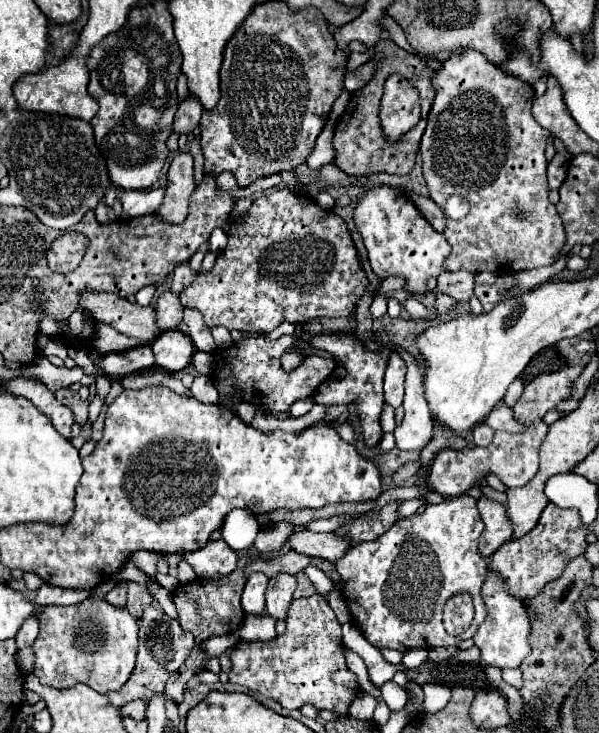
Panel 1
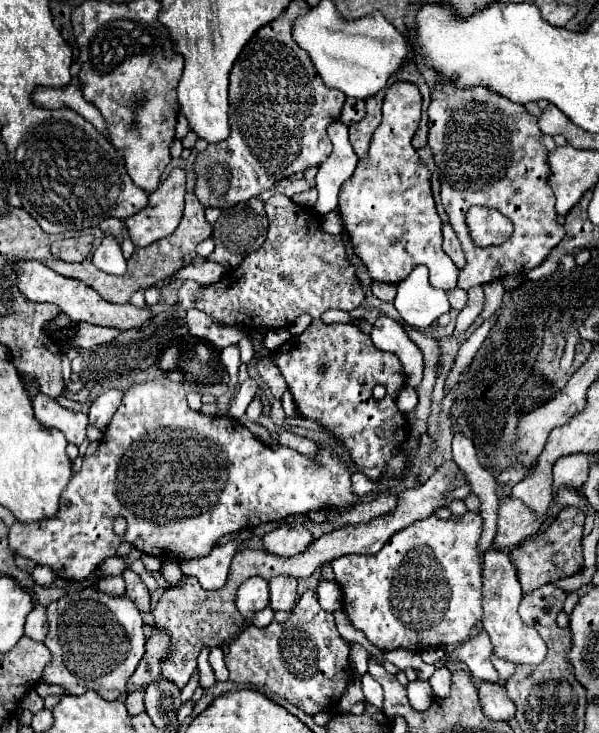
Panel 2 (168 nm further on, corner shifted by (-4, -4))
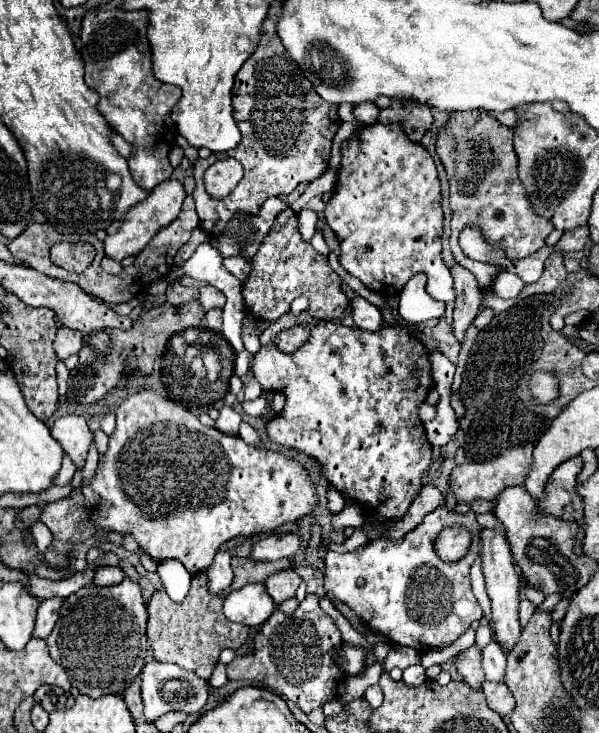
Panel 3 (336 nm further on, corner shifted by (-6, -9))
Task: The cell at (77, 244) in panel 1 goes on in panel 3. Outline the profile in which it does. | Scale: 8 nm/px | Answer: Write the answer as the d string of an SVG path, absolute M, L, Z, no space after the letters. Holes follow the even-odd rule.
M56 243L50 249L50 259L58 267L82 273L94 259L94 247L90 243Z

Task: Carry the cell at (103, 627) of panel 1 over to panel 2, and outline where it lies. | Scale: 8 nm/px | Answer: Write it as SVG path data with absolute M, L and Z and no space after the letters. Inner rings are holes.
M94 586L64 594L48 606L48 622L50 632L44 644L52 652L52 662L46 666L42 678L48 684L66 688L66 692L74 696L94 690L106 700L118 700L142 660L146 644L144 618L128 594L106 596Z

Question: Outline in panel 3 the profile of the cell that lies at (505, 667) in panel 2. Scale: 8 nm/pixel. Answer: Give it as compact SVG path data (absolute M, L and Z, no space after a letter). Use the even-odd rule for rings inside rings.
M494 641L482 649L482 669L490 681L506 679L506 653Z

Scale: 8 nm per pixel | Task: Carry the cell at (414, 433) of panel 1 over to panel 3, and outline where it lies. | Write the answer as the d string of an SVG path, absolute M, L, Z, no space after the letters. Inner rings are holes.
M356 297L350 301L350 307L352 307L352 317L356 321L356 325L364 331L380 331L384 327L384 317L382 317L382 311L380 307L368 303L366 299L362 297Z

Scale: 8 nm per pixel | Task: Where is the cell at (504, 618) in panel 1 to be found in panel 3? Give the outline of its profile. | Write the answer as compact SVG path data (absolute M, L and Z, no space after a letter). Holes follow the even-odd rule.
M482 529L482 571L484 571L484 579L486 579L486 593L490 597L492 603L492 629L494 629L494 637L500 643L500 647L510 653L518 641L520 641L520 619L518 619L518 587L520 587L520 577L514 569L512 563L512 553L510 553L510 545L506 541L506 535L492 531L492 529Z

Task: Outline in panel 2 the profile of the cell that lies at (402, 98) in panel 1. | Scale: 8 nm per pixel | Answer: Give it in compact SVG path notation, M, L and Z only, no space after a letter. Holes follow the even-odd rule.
M394 82L388 88L382 122L372 134L368 158L360 160L354 176L342 184L338 212L350 234L354 254L374 282L398 284L414 266L424 264L430 270L434 288L454 290L458 268L442 250L442 222L430 190L432 174L412 146L412 136L420 122L420 106L422 96L414 84Z

